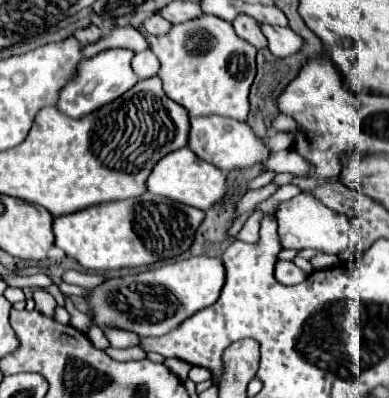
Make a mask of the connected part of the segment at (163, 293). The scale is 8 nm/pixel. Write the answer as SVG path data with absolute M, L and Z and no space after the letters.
M194 256L176 264L166 264L156 270L110 278L88 290L88 316L100 328L120 328L136 332L142 338L164 336L178 328L186 318L198 310L212 306L224 286L224 266L220 258Z

